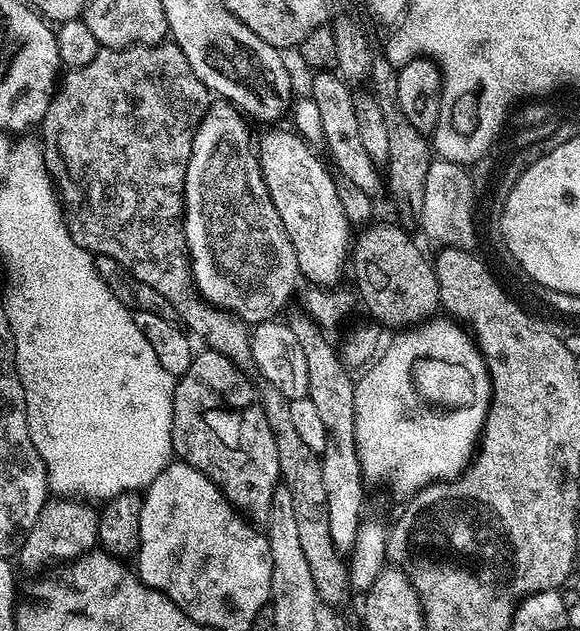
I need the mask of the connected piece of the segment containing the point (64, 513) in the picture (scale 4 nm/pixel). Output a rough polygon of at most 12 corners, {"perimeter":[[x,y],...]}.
{"perimeter":[[46,500],[19,560],[29,573],[84,557],[98,510]]}

